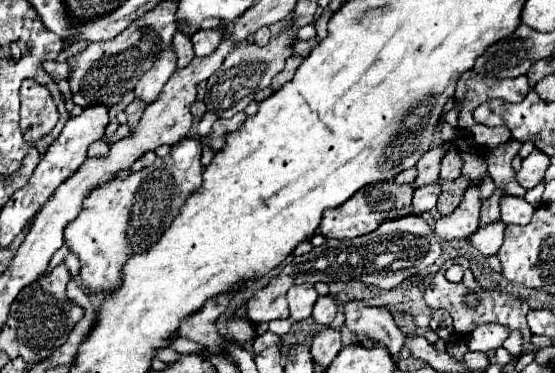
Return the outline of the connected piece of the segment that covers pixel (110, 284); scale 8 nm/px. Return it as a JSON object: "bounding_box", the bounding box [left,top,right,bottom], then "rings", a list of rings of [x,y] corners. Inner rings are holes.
{"bounding_box":[65,135,203,293],"rings":[[[197,135],[185,137],[179,143],[175,143],[165,157],[157,157],[153,165],[149,165],[137,173],[131,173],[125,181],[113,179],[105,187],[95,189],[85,199],[79,217],[65,227],[65,245],[71,253],[75,253],[79,257],[79,263],[81,263],[79,277],[87,291],[91,291],[91,293],[109,291],[111,293],[111,291],[119,289],[121,269],[127,263],[127,259],[131,255],[135,255],[137,251],[145,251],[145,249],[153,247],[159,241],[159,237],[163,235],[163,231],[171,225],[171,221],[179,215],[185,199],[193,193],[197,193],[197,189],[201,187],[203,165],[199,159],[201,159],[201,139]]]}

